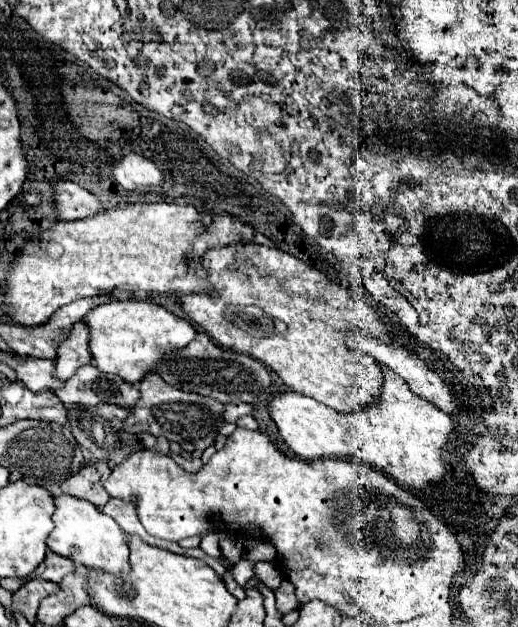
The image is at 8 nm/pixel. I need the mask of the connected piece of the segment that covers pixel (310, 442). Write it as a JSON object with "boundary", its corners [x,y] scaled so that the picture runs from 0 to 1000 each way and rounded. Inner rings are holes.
{"boundary":[[[739,587],[739,616],[732,638],[685,654],[651,657],[577,625],[531,628],[519,641],[519,663],[535,676],[546,705],[562,721],[589,734],[662,730],[716,743],[782,775],[817,778],[847,769],[859,756],[851,718],[875,686],[875,670],[832,641],[801,632],[786,609]]]}

